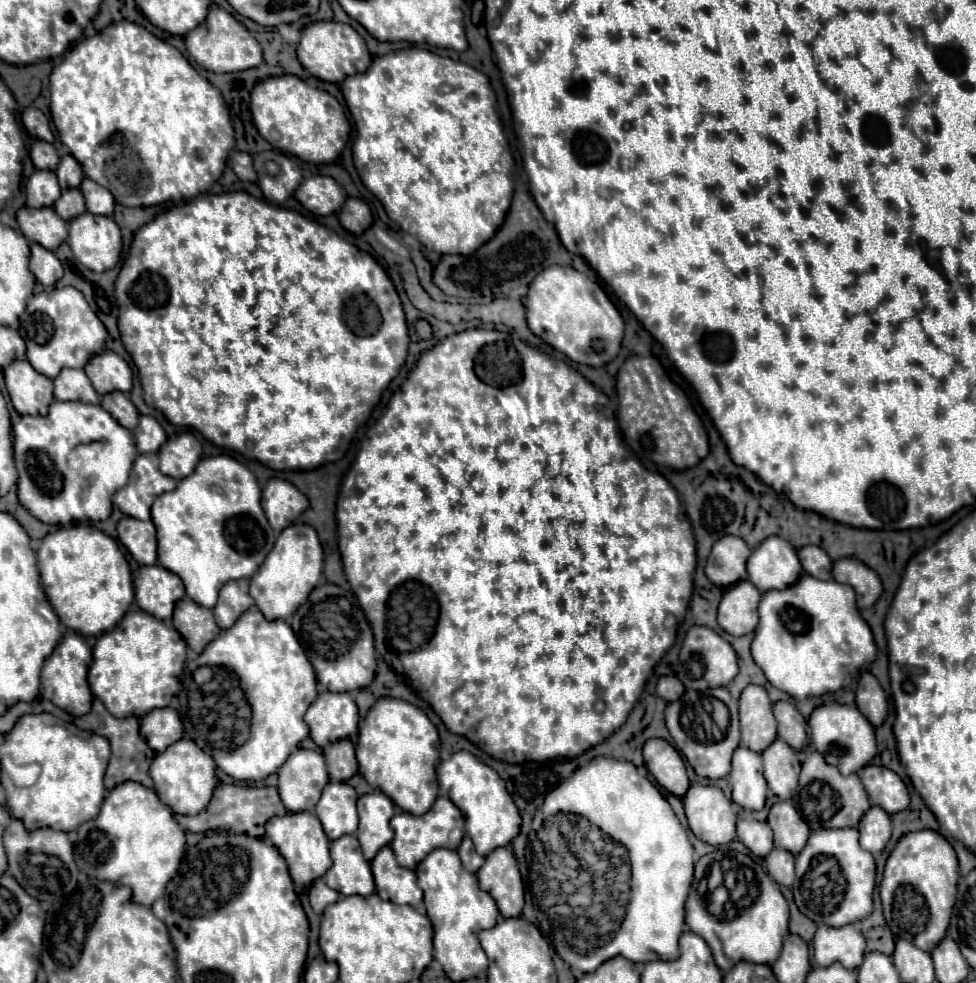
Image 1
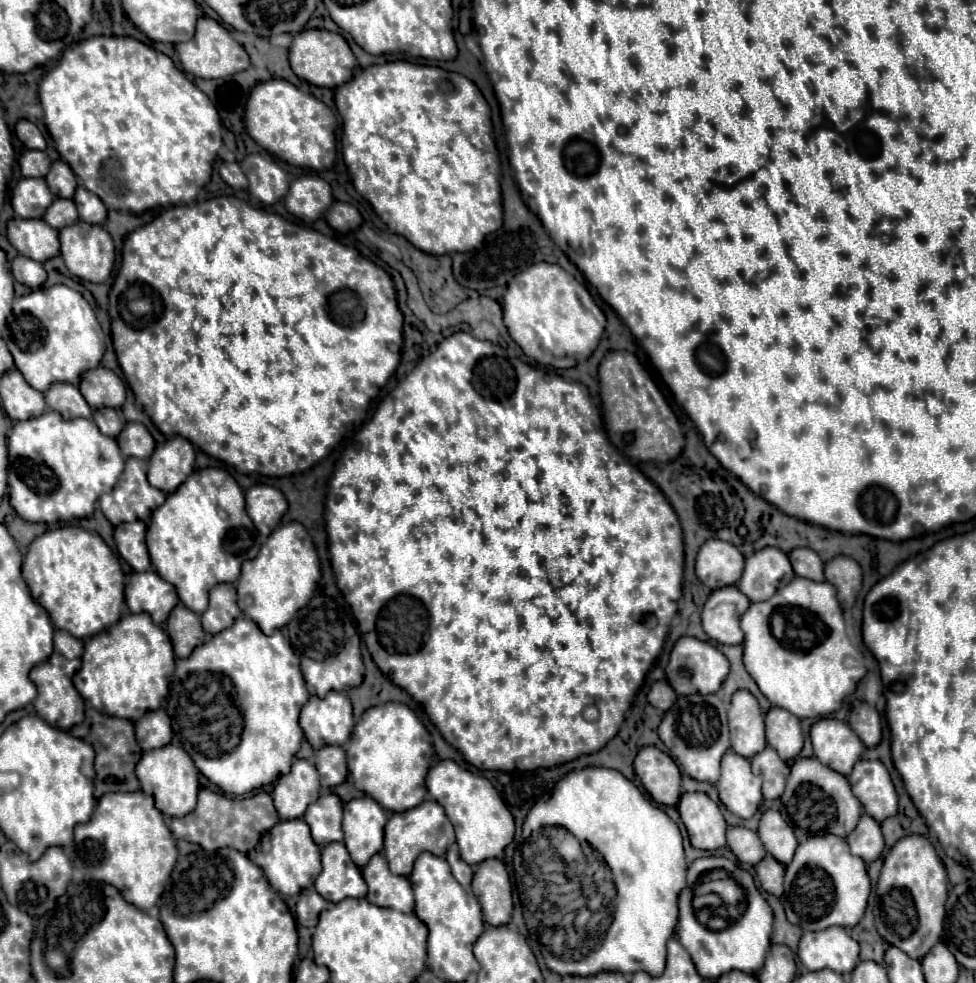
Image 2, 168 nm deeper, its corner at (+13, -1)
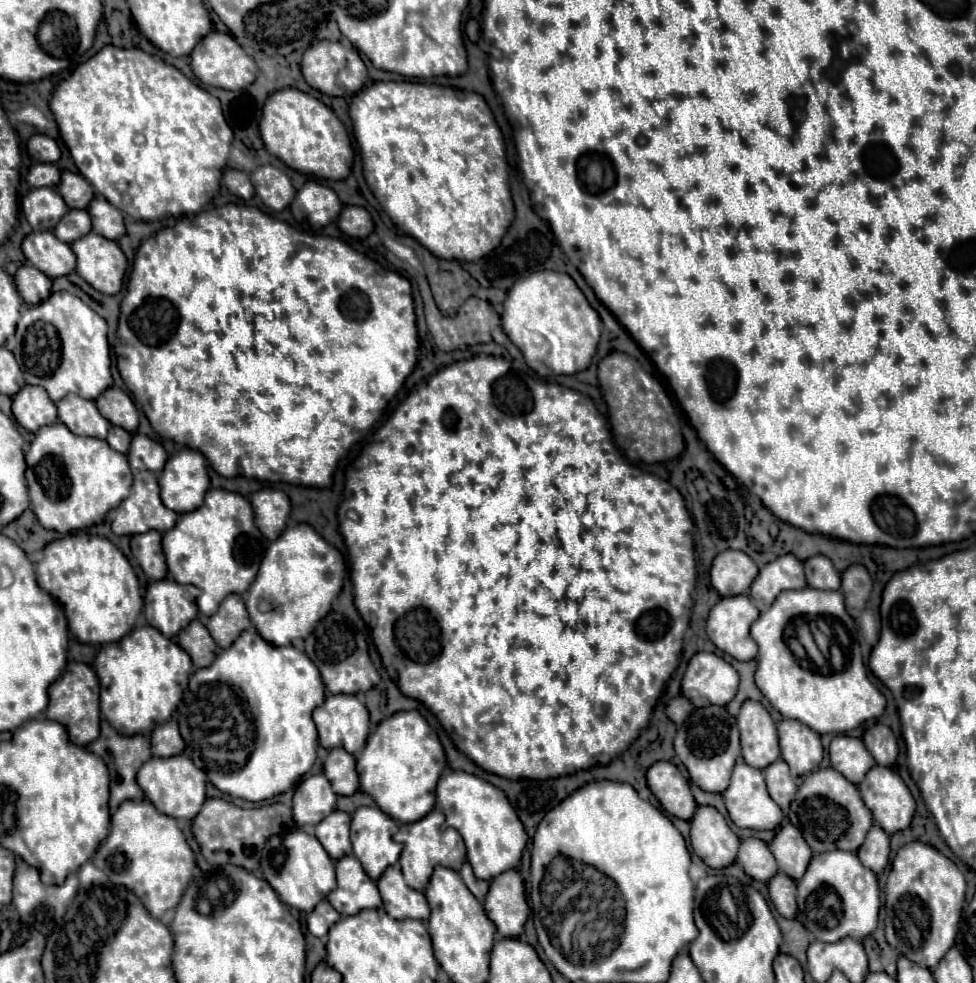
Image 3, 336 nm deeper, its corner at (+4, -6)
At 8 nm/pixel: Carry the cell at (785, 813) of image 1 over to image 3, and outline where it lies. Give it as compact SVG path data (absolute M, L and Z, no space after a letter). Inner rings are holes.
M785 823L777 831L769 849L773 851L773 855L777 859L779 871L789 875L795 881L799 881L805 875L809 861L813 857L811 847L805 843L803 835L791 823Z

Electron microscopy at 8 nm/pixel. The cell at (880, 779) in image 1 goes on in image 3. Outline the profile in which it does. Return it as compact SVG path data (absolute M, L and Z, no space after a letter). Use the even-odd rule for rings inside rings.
M873 767L859 785L865 805L887 835L893 835L911 825L915 799L903 779L889 767Z

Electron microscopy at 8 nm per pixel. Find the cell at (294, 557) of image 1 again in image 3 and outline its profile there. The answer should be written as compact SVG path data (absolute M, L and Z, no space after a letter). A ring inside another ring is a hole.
M297 523L269 545L257 579L245 593L249 619L259 635L275 647L291 645L295 639L307 639L315 625L331 611L333 599L341 593L343 575L343 555L309 523Z

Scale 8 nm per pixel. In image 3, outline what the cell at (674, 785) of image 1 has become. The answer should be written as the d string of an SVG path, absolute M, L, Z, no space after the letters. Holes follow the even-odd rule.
M657 761L647 771L647 785L661 807L683 821L689 821L697 809L691 787L681 771L669 761Z

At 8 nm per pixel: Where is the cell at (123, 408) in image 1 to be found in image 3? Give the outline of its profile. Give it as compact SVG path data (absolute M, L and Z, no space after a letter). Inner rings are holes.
M109 427L107 443L119 453L127 453L129 451L129 443L131 443L131 435L121 427Z

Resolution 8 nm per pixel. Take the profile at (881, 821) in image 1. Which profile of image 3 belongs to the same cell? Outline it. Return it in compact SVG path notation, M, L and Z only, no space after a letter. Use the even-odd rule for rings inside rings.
M873 825L871 831L867 833L865 843L859 847L857 855L867 869L879 875L889 863L889 835L885 835L881 827Z

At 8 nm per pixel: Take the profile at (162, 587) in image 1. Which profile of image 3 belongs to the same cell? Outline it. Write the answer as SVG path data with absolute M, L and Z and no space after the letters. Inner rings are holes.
M159 581L159 583L149 585L149 589L147 589L147 595L145 595L145 611L143 613L145 613L145 619L147 619L147 623L151 627L157 627L165 637L171 639L187 623L191 623L197 617L199 609L197 609L195 601L185 595L185 589L183 587L179 587L173 581Z

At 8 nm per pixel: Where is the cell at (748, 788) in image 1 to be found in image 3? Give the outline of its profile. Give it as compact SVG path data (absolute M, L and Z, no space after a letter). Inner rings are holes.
M741 759L735 763L735 769L731 773L731 783L725 789L723 799L725 799L725 807L727 807L729 817L737 827L753 829L753 831L775 831L775 829L779 829L779 825L783 821L781 807L777 803L773 803L773 799L767 793L763 773L755 767L749 767Z

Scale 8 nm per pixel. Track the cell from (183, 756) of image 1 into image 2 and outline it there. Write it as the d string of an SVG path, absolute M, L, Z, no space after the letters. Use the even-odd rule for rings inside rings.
M162 746L160 750L144 752L140 762L136 764L136 776L140 780L140 788L144 794L152 794L156 808L168 816L184 816L196 808L196 796L198 796L198 768L194 766L192 758L186 754L182 746Z

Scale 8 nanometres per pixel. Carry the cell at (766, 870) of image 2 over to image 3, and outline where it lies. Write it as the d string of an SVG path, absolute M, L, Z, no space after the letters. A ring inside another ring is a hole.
M777 873L769 881L769 895L775 905L775 909L785 917L785 919L795 919L797 913L797 883L789 879L785 873Z

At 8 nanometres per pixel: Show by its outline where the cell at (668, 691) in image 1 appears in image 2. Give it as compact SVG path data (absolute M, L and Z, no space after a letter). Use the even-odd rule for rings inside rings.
M666 680L654 682L650 692L648 692L648 702L658 708L658 710L668 710L672 706L672 702L676 700L676 692L672 690L672 686L668 686Z

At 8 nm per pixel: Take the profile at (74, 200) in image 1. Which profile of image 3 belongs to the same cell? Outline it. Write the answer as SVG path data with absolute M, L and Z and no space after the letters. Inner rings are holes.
M69 211L61 223L57 223L57 227L53 229L55 237L67 245L71 245L73 241L77 241L79 237L87 235L91 231L91 219L87 211Z

